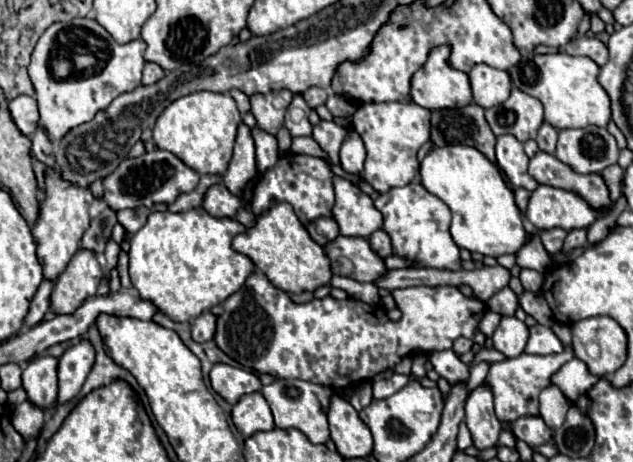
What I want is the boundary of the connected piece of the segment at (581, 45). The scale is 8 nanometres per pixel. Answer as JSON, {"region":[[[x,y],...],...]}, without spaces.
{"region":[[[584,36],[584,38],[576,38],[572,42],[568,42],[564,46],[566,54],[570,56],[588,56],[592,58],[598,66],[604,66],[608,62],[608,48],[604,42],[600,42],[598,38],[590,38],[590,36]]]}

